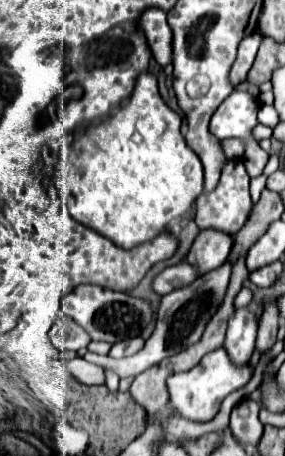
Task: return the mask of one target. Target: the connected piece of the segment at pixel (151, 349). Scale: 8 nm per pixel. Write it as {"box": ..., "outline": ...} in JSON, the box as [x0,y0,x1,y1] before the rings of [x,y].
{"box":[84,262,232,378],"outline":[[[224,262],[220,268],[210,270],[208,274],[196,278],[192,284],[188,284],[184,288],[178,288],[178,290],[162,296],[162,302],[160,302],[160,308],[158,308],[156,328],[154,328],[152,336],[146,340],[144,348],[138,354],[134,354],[130,358],[114,360],[110,356],[98,356],[98,354],[86,352],[84,358],[88,362],[92,362],[92,364],[98,364],[98,366],[104,366],[104,368],[112,368],[114,372],[120,374],[120,378],[126,378],[126,376],[138,376],[140,372],[148,370],[150,366],[160,364],[164,358],[170,358],[172,354],[178,354],[178,352],[186,350],[188,346],[196,344],[202,338],[202,334],[204,334],[210,318],[222,306],[226,290],[228,290],[230,274],[232,274],[232,262]]]}

